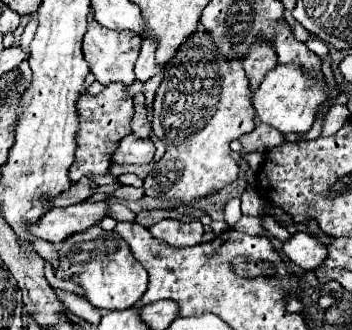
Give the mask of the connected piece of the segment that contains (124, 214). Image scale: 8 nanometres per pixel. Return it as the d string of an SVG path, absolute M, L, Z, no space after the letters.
M108 197L106 203L108 203L108 215L114 217L116 221L134 221L136 215L126 205L122 205L116 197Z

